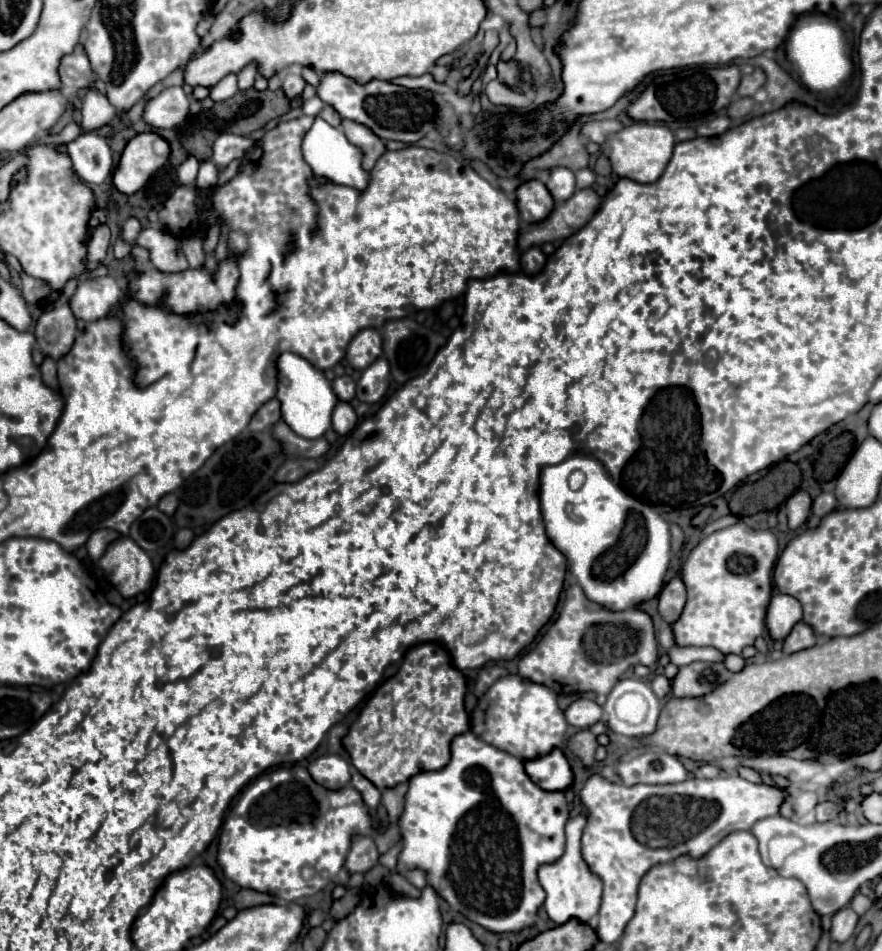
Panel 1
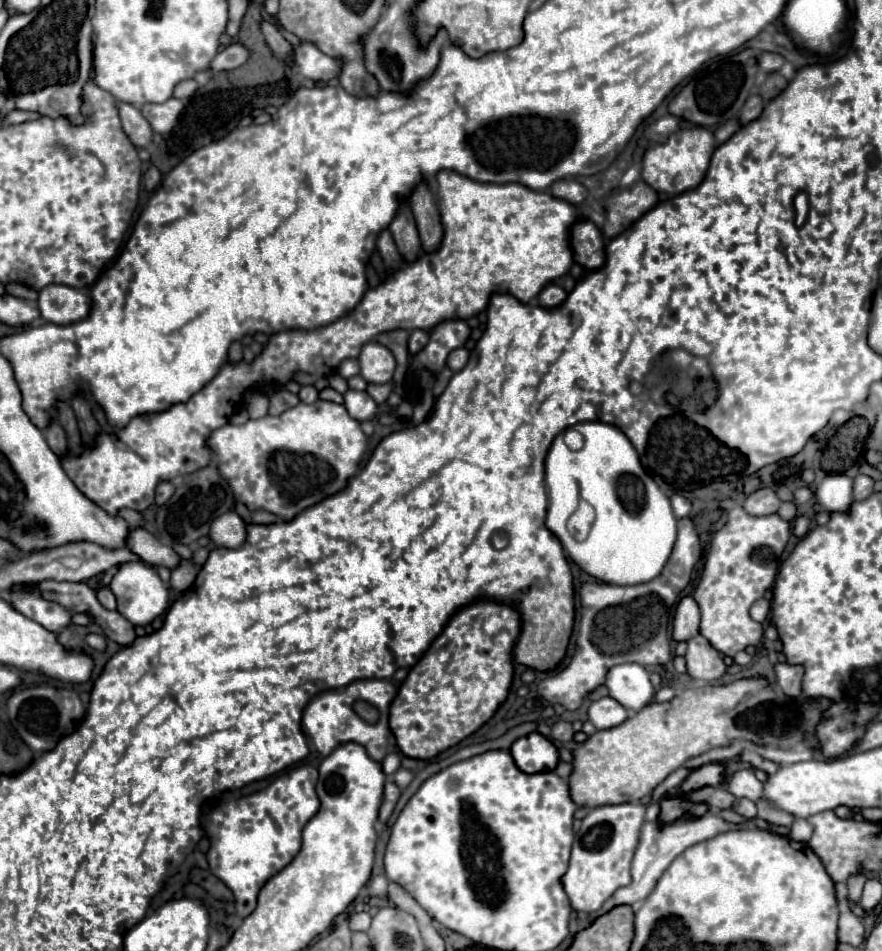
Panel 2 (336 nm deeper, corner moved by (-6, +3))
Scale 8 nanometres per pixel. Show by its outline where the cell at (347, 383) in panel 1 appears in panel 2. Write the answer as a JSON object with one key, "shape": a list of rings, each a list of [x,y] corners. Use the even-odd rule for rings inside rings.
{"shape":[[[352,389],[344,393],[344,407],[348,409],[348,413],[352,413],[356,421],[374,419],[378,409],[376,401],[366,391],[352,391]]]}

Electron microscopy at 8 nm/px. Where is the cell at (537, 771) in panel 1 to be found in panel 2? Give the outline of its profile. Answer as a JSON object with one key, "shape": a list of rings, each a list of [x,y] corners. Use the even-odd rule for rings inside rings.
{"shape":[[[530,733],[522,739],[518,739],[510,747],[510,755],[514,757],[514,763],[524,773],[546,773],[554,771],[558,765],[558,751],[540,733]]]}

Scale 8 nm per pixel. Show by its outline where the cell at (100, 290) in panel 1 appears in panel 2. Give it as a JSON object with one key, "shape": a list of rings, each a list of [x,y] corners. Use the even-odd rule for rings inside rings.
{"shape":[[[48,285],[38,293],[40,315],[56,325],[82,321],[90,313],[90,297],[68,285]]]}

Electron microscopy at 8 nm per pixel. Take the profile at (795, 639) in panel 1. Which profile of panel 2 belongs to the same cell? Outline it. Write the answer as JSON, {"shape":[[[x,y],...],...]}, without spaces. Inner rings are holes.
{"shape":[[[776,663],[774,665],[776,677],[778,677],[778,685],[784,691],[786,697],[800,697],[802,693],[802,675],[804,669],[800,665],[788,665],[788,663]]]}

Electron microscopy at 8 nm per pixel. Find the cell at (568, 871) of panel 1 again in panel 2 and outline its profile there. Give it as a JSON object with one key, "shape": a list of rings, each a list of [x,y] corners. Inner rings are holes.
{"shape":[[[622,803],[590,809],[588,815],[582,819],[582,827],[572,845],[570,867],[562,877],[566,895],[576,911],[594,913],[616,889],[630,885],[630,863],[640,839],[644,815],[644,805]]]}

